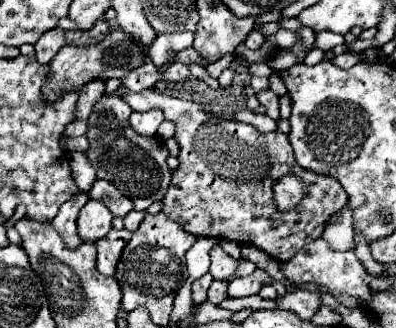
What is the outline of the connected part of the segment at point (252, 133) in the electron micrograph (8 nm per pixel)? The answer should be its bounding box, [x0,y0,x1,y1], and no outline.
[119,85,347,263]

